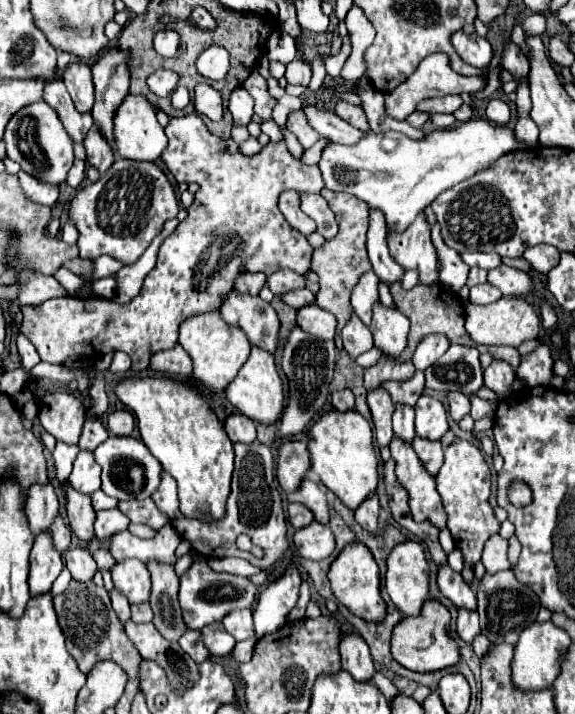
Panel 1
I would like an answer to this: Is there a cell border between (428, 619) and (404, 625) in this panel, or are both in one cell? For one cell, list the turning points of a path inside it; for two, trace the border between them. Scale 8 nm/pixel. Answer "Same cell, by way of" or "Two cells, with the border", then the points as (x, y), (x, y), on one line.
Same cell, by way of (416, 622)

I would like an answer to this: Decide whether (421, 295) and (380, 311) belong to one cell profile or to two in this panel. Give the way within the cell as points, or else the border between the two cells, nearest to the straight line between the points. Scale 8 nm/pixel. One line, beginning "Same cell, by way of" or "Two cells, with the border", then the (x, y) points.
Two cells, with the border (394, 305), (410, 320), (407, 343), (400, 357)

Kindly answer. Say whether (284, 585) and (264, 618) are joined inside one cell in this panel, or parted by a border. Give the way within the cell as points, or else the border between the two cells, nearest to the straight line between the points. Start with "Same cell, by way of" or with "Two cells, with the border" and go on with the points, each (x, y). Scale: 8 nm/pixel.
Same cell, by way of (273, 602)

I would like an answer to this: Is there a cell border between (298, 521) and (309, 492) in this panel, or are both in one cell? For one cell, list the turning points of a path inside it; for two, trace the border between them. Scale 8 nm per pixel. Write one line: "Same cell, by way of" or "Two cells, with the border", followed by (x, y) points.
Two cells, with the border (290, 503), (303, 504), (303, 506), (309, 508), (309, 510), (311, 510), (311, 512), (313, 512), (313, 514), (315, 515), (315, 521)

